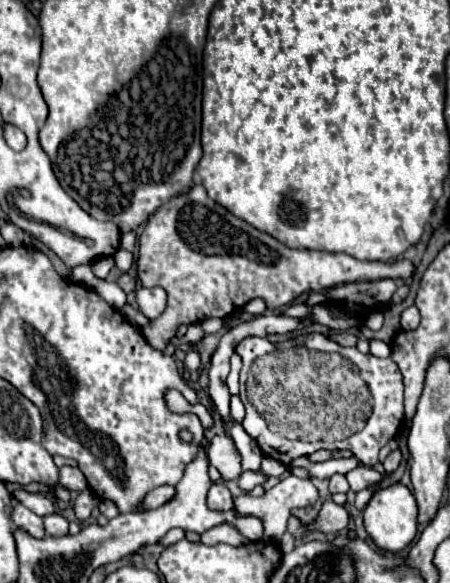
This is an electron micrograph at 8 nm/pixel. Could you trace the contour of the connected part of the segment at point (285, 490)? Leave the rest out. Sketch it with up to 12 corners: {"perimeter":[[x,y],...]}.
{"perimeter":[[280,479],[264,497],[234,499],[238,515],[262,517],[280,543],[290,511],[318,499],[310,479]]}

